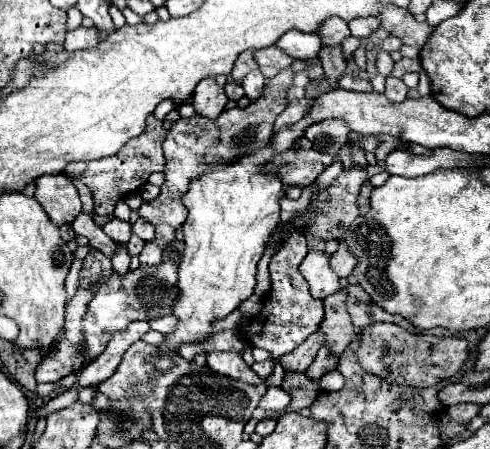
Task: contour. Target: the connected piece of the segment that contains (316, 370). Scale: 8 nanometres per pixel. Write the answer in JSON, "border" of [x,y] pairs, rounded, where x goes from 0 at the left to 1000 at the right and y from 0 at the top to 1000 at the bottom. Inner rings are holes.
{"border":[[[657,771],[657,775],[649,780],[641,806],[629,815],[624,833],[637,837],[637,846],[649,851],[665,829],[673,829],[673,824],[686,820],[686,806],[690,806],[690,793],[682,793],[665,771]]]}

